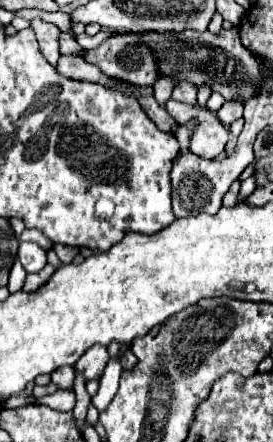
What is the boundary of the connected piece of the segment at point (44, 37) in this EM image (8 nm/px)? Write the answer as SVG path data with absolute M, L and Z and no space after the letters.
M34 18L30 20L30 28L36 32L36 40L40 44L40 52L44 54L44 58L56 66L60 54L58 54L58 36L60 36L60 28L52 22L46 22L42 18Z

